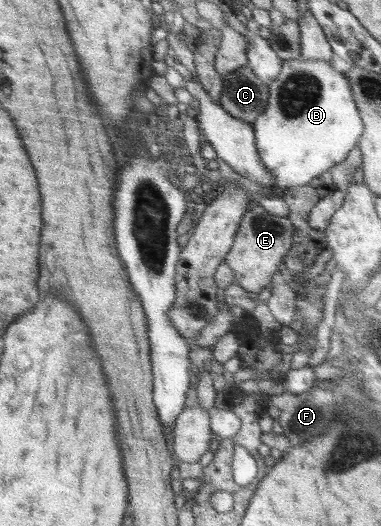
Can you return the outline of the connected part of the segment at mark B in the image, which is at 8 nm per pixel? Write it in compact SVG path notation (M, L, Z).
M283 60L279 75L268 85L268 106L252 126L260 160L273 174L275 188L305 185L347 157L364 133L352 84L327 61Z

